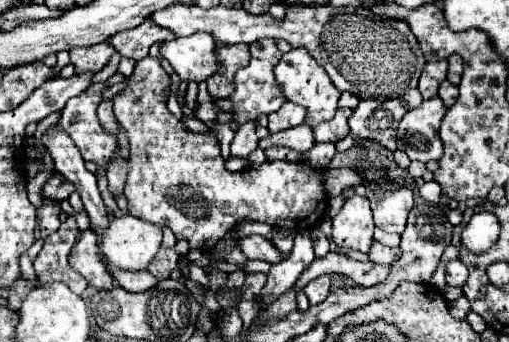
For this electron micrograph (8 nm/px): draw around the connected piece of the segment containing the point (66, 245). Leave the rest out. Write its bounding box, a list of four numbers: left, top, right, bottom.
[34,214,88,294]

